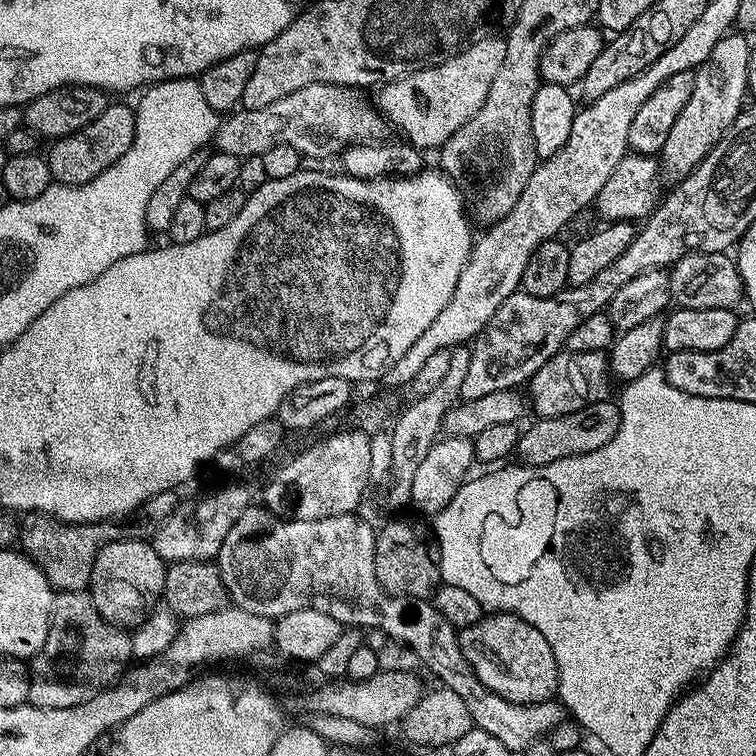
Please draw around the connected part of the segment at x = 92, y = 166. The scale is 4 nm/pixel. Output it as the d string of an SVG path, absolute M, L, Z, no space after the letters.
M109 103L107 110L98 114L98 118L90 122L90 126L82 126L82 130L64 136L49 147L52 149L46 152L46 159L53 181L57 184L88 184L98 178L102 170L114 166L114 162L118 162L118 158L122 158L122 154L130 150L135 129L135 111L124 104Z

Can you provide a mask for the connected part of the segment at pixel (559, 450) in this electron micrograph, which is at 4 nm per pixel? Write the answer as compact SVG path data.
M611 399L599 400L597 404L587 404L582 410L574 410L574 414L545 416L533 421L528 429L525 427L521 431L514 453L515 459L521 464L527 464L529 468L546 466L550 462L578 454L590 454L606 446L606 442L618 434L620 406Z

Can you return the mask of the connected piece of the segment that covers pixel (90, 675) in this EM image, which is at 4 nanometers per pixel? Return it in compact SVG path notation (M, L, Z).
M57 591L52 598L52 617L46 634L46 642L30 660L32 677L28 703L39 708L69 708L86 702L94 698L94 694L98 694L115 680L120 679L132 659L131 635L123 627L106 622L106 618L98 614L92 601L91 591Z

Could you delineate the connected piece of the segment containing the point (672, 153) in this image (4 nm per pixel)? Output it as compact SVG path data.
M744 34L724 36L722 42L710 50L707 62L695 69L694 94L690 94L690 102L682 106L682 114L678 114L674 127L666 137L662 153L662 172L665 177L689 176L740 117L746 104L744 96L748 92L748 60L754 54L754 48L748 45L748 40L749 37Z

